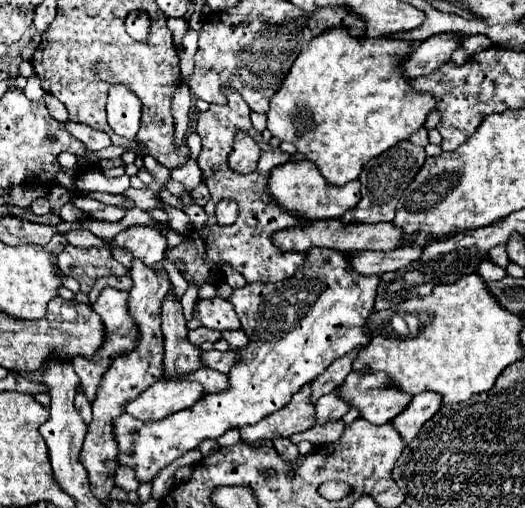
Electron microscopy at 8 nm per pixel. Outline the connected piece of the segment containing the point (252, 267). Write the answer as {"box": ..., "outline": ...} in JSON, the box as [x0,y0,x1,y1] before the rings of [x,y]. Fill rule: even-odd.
{"box":[166,91,304,287],"outline":[[[234,91],[228,93],[228,103],[210,105],[210,109],[206,113],[200,113],[196,131],[202,137],[202,153],[198,157],[198,165],[202,169],[202,179],[208,185],[210,195],[212,195],[212,199],[204,205],[204,211],[208,213],[208,221],[202,229],[192,231],[192,235],[190,235],[192,241],[190,243],[180,243],[176,249],[168,249],[166,257],[172,259],[172,261],[182,259],[186,263],[184,279],[186,281],[194,279],[198,287],[210,277],[214,267],[220,267],[224,263],[228,263],[236,271],[240,271],[248,283],[256,283],[256,281],[278,283],[278,281],[284,281],[284,279],[292,277],[292,273],[304,263],[304,253],[280,251],[278,247],[272,245],[270,235],[280,231],[280,229],[294,227],[294,225],[302,223],[302,219],[296,217],[294,213],[288,213],[288,211],[280,209],[266,189],[270,171],[276,165],[286,163],[290,159],[290,155],[282,153],[276,147],[270,147],[268,143],[262,141],[262,135],[250,123],[250,107]],[[238,131],[246,131],[262,147],[258,167],[248,175],[236,173],[234,169],[228,167],[228,155],[232,151],[234,137],[236,137]],[[222,199],[232,199],[238,205],[238,219],[228,227],[218,225],[216,213],[214,213],[216,203],[220,203]]]}

